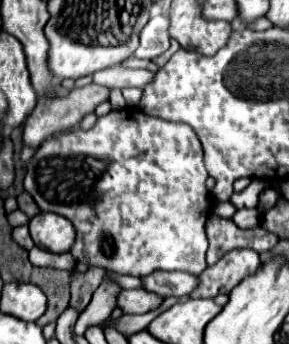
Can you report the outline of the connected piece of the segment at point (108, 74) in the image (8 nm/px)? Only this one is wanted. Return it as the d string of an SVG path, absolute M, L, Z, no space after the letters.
M108 67L108 69L102 69L94 75L94 83L98 85L106 85L110 89L118 87L118 89L124 89L124 87L138 87L142 89L144 85L148 85L154 77L154 71L148 71L148 69L126 69L126 67Z

